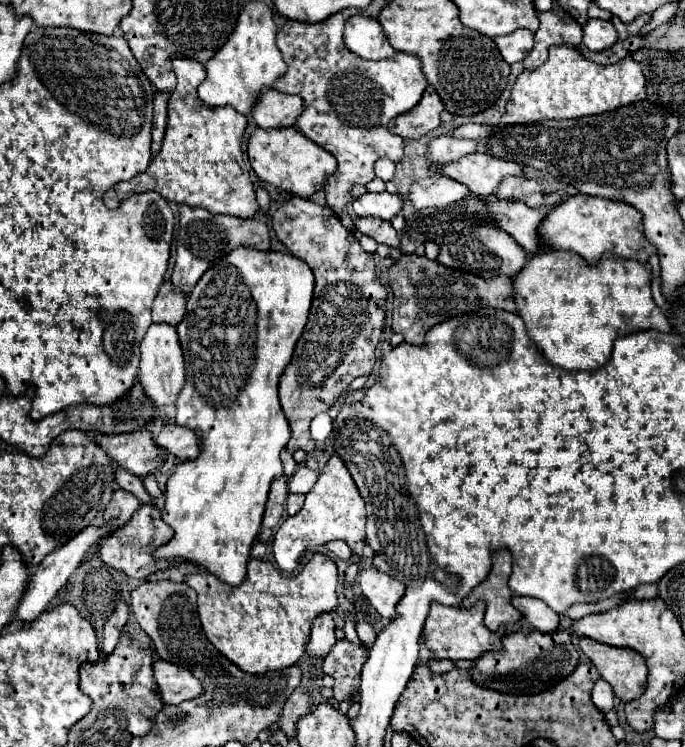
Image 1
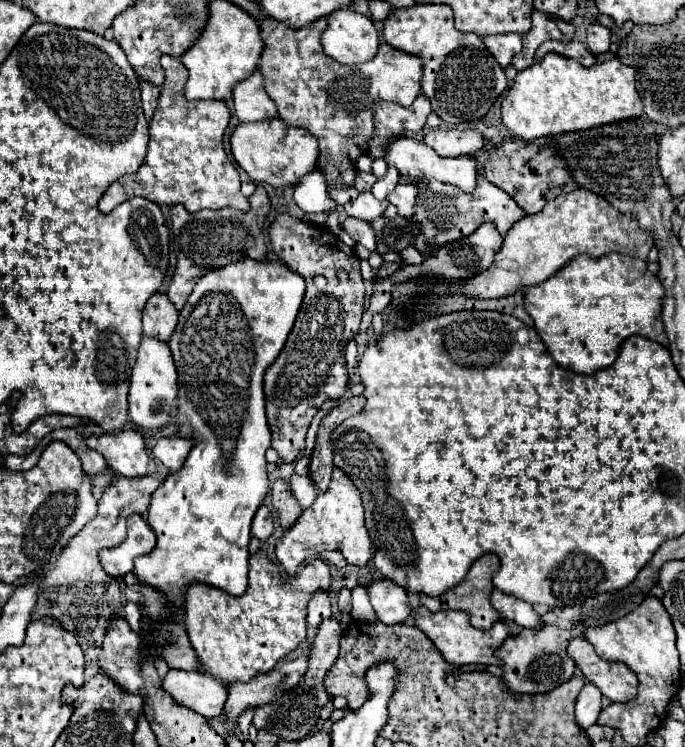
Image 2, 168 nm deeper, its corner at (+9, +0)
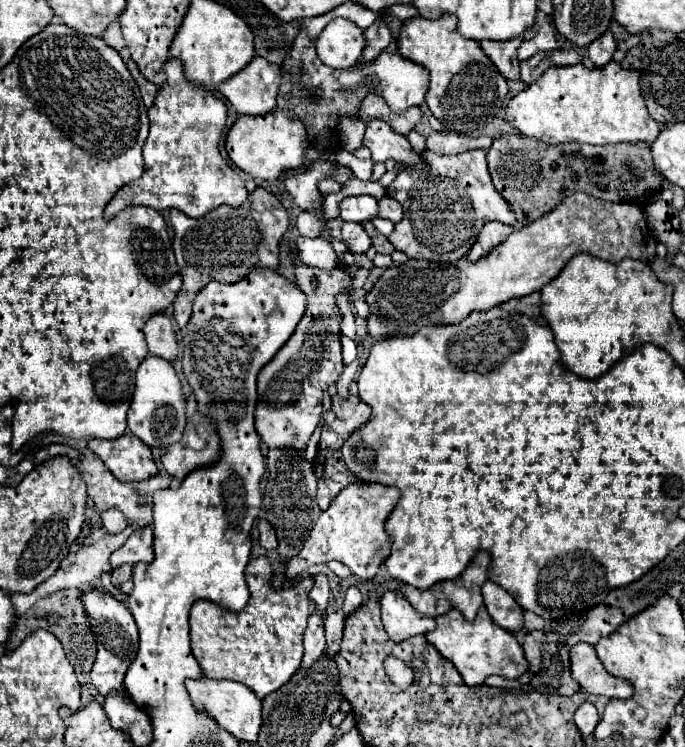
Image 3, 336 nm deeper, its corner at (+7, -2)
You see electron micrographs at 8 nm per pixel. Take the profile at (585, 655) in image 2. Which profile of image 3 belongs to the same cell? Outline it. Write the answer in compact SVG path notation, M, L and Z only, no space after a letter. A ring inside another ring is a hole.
M578 643L570 649L572 677L580 683L582 689L594 695L604 695L608 699L628 699L632 697L632 685L624 679L610 675L600 663L594 647L590 643Z

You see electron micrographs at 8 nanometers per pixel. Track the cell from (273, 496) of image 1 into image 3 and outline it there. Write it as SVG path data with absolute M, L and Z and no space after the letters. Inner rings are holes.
M262 519L262 521L258 523L258 533L260 533L258 541L260 541L260 547L262 547L262 549L270 551L270 549L276 549L276 547L278 547L276 533L274 533L272 525L270 525L266 519Z

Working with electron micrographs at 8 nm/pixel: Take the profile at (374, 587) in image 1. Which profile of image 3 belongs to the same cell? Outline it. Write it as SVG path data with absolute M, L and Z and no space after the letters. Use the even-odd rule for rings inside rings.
M386 591L380 599L382 623L394 643L402 643L414 635L426 635L436 627L432 617L420 615L398 591Z

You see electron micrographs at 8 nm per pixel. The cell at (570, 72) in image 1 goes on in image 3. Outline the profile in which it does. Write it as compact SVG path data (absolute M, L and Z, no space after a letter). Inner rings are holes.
M610 61L604 69L586 69L582 63L572 67L548 67L544 75L522 89L506 107L508 121L526 137L540 139L548 145L588 143L606 145L622 141L652 143L660 125L652 121L640 93L640 73L622 69Z

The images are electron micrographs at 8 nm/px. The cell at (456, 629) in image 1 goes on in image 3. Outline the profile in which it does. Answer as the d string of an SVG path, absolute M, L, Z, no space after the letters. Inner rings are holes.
M484 607L478 611L472 623L466 621L458 609L450 609L446 615L436 617L436 623L438 623L436 629L430 631L426 639L438 649L438 653L444 659L448 659L456 667L456 671L462 675L468 687L484 685L486 677L490 675L500 675L504 679L518 679L528 671L528 661L516 637L510 631L494 625Z

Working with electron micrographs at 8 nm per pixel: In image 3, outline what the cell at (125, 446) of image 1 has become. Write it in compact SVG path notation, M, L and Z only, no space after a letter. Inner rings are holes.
M130 431L118 439L90 439L88 447L118 481L144 481L158 473L152 451Z

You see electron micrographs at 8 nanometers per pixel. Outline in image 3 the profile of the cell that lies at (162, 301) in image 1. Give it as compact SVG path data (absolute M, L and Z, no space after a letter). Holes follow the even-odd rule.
M158 313L158 315L150 317L144 327L144 335L146 335L146 343L148 343L148 355L162 357L170 363L176 359L178 341L176 341L176 333L174 333L174 321L168 315Z

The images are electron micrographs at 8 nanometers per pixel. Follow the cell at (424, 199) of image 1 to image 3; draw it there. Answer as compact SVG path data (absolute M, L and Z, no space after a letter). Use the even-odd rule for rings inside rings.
M384 195L382 199L378 199L378 217L380 219L388 219L392 223L398 223L402 219L402 207L398 201L394 201L392 197Z

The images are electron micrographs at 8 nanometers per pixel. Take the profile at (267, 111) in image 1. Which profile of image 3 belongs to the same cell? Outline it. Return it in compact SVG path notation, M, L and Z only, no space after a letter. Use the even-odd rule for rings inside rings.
M256 55L236 77L222 81L216 89L240 115L264 115L276 107L278 87L280 67Z

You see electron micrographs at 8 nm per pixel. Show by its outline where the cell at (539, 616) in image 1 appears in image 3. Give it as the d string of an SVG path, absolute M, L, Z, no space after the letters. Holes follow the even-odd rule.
M486 581L482 585L484 605L492 617L492 621L506 631L518 631L522 627L522 607L494 581Z

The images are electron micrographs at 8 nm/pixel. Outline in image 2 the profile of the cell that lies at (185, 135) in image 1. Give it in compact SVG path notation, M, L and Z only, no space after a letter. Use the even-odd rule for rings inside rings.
M162 55L162 69L166 81L160 87L156 113L150 121L148 155L140 169L114 181L102 195L98 209L110 213L126 197L146 197L158 205L182 203L190 213L202 209L238 209L248 211L250 203L240 191L240 175L224 151L224 131L230 123L230 111L222 101L188 101L184 97L184 83L188 71L178 57Z

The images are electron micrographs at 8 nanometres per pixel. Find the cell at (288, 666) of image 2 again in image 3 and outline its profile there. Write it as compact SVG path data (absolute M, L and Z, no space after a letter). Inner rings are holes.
M312 613L312 617L308 619L304 643L306 643L306 651L304 651L304 659L302 659L300 667L306 669L316 661L316 657L320 657L324 653L326 639L324 639L324 621L322 621L320 613Z

